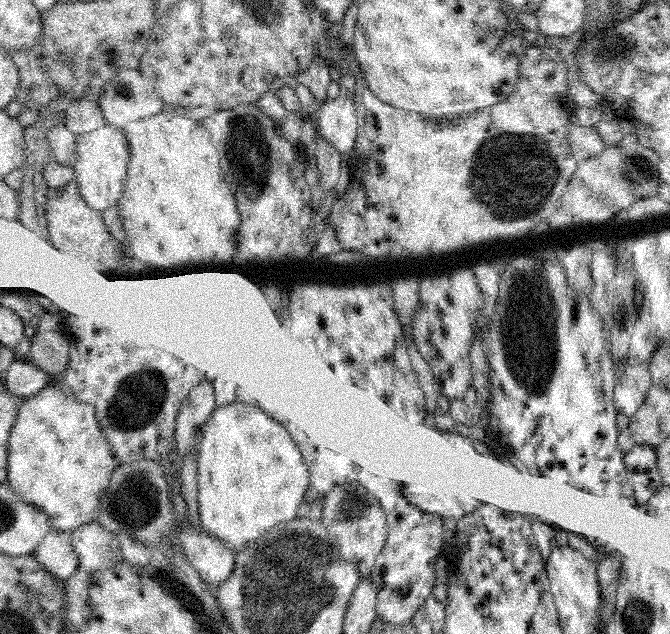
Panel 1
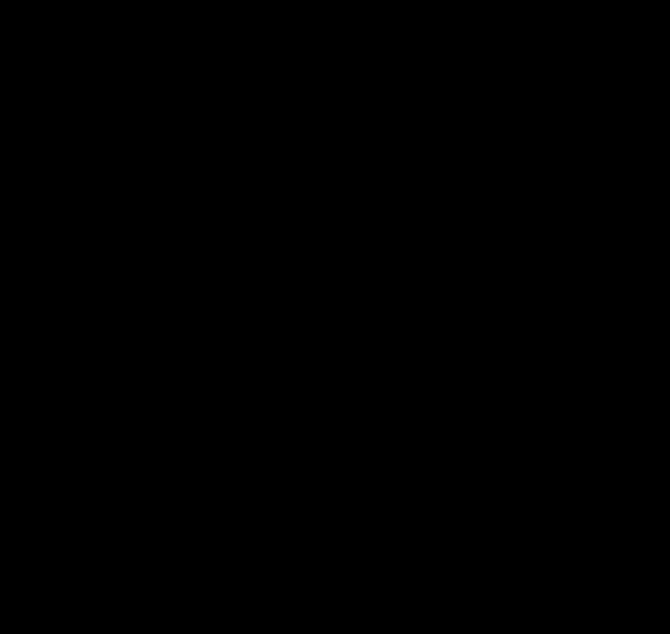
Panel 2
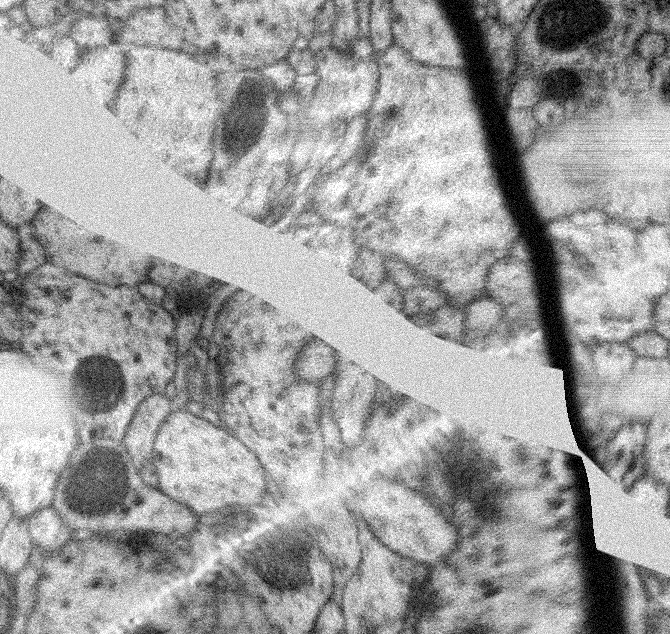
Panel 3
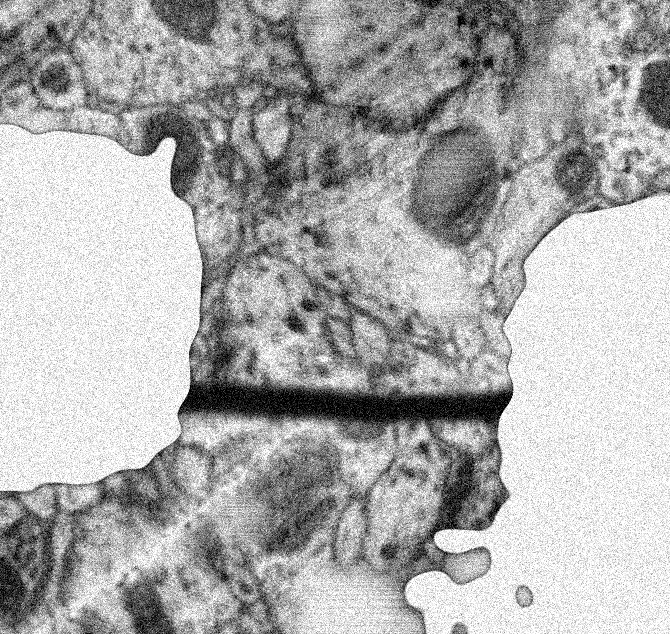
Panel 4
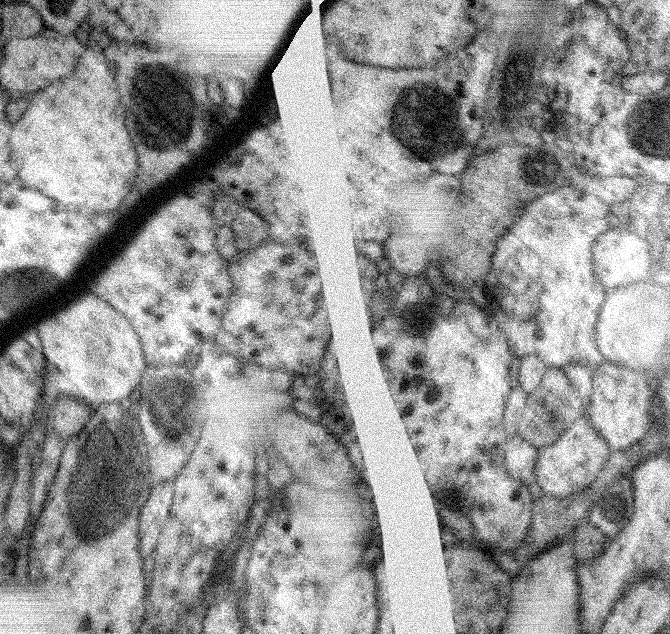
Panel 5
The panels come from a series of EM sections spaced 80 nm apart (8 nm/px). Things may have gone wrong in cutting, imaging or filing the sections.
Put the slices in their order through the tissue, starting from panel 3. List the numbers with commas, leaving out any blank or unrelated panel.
3, 1, 4, 5

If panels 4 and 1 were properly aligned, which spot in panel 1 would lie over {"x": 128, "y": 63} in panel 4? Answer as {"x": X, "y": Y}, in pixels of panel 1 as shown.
{"x": 203, "y": 63}

